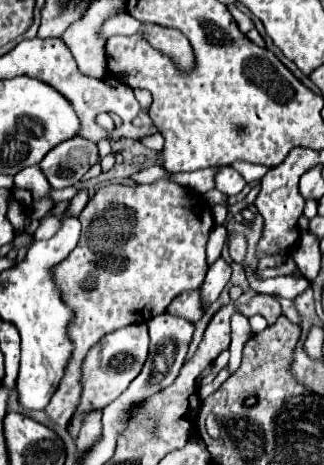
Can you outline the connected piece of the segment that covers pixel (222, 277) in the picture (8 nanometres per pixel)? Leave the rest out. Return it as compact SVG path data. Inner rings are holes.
M219 257L213 265L209 265L205 283L201 285L201 303L203 303L203 307L217 301L219 293L223 291L223 287L229 281L229 277L231 277L231 269L229 269L229 263L223 257Z

